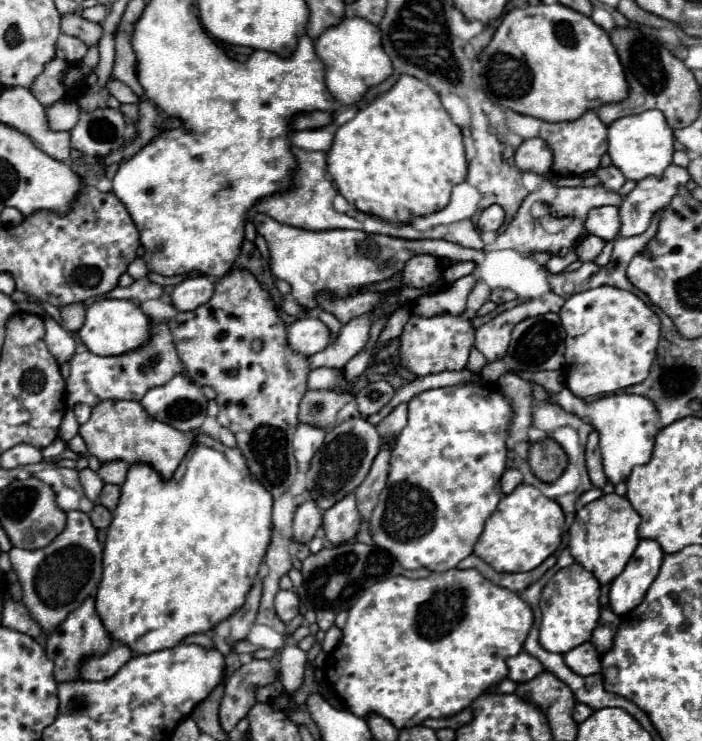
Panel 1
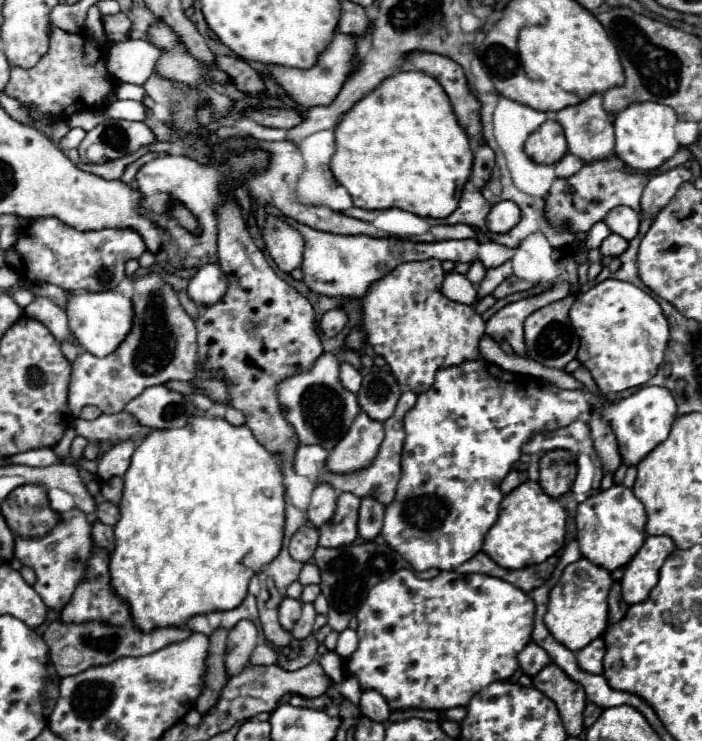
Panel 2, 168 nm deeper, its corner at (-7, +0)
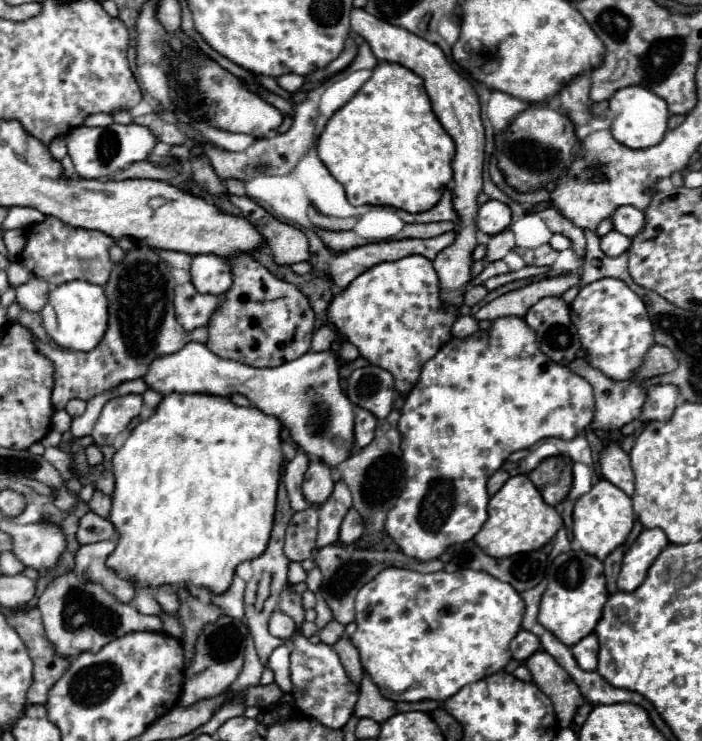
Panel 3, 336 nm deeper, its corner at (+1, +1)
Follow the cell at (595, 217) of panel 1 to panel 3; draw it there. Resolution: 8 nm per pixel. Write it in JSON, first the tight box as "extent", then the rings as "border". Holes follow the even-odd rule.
{"extent":[611,206,643,238],"border":[[[619,206],[619,210],[615,210],[615,214],[611,216],[611,222],[617,232],[633,238],[643,230],[643,212],[633,206]]]}

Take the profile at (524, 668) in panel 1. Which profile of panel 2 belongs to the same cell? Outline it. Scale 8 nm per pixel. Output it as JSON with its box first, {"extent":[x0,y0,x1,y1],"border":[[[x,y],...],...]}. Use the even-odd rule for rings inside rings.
{"extent":[519,641,551,675],"border":[[[529,641],[527,647],[519,653],[519,665],[521,665],[521,671],[527,673],[527,675],[535,675],[535,671],[539,671],[539,667],[545,667],[551,659],[547,655],[547,651],[543,647],[539,647],[535,641]]]}

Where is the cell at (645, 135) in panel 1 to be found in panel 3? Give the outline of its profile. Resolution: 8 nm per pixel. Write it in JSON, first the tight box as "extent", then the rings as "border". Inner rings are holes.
{"extent":[609,86,669,150],"border":[[[627,86],[617,90],[609,98],[609,108],[615,114],[613,124],[611,124],[611,134],[613,138],[631,148],[631,150],[645,150],[651,146],[657,146],[663,140],[663,134],[667,132],[667,120],[669,120],[669,110],[663,98],[655,96],[643,86]]]}

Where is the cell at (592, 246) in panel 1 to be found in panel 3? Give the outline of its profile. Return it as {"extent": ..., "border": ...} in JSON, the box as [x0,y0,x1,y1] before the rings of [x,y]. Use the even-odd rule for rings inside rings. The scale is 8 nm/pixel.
{"extent":[601,230,631,256],"border":[[[611,230],[609,234],[605,234],[605,236],[601,238],[601,250],[603,250],[607,256],[619,256],[619,254],[623,254],[629,246],[631,246],[631,238],[627,238],[627,236],[623,236],[623,234],[615,232],[615,230]]]}

